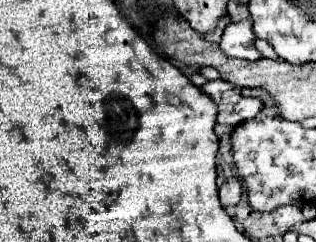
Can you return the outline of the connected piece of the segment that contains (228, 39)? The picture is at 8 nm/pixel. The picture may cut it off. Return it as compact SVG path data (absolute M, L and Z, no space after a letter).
M253 19L229 23L221 37L221 49L229 57L257 61L259 53L255 51L255 39L257 37L253 33Z

